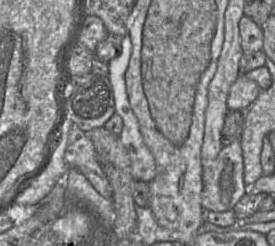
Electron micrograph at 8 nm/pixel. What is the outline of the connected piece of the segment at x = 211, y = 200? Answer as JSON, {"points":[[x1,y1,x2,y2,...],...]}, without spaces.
{"points":[[241,138,223,147,216,159,202,172,202,207,206,211,233,210,246,194]]}

